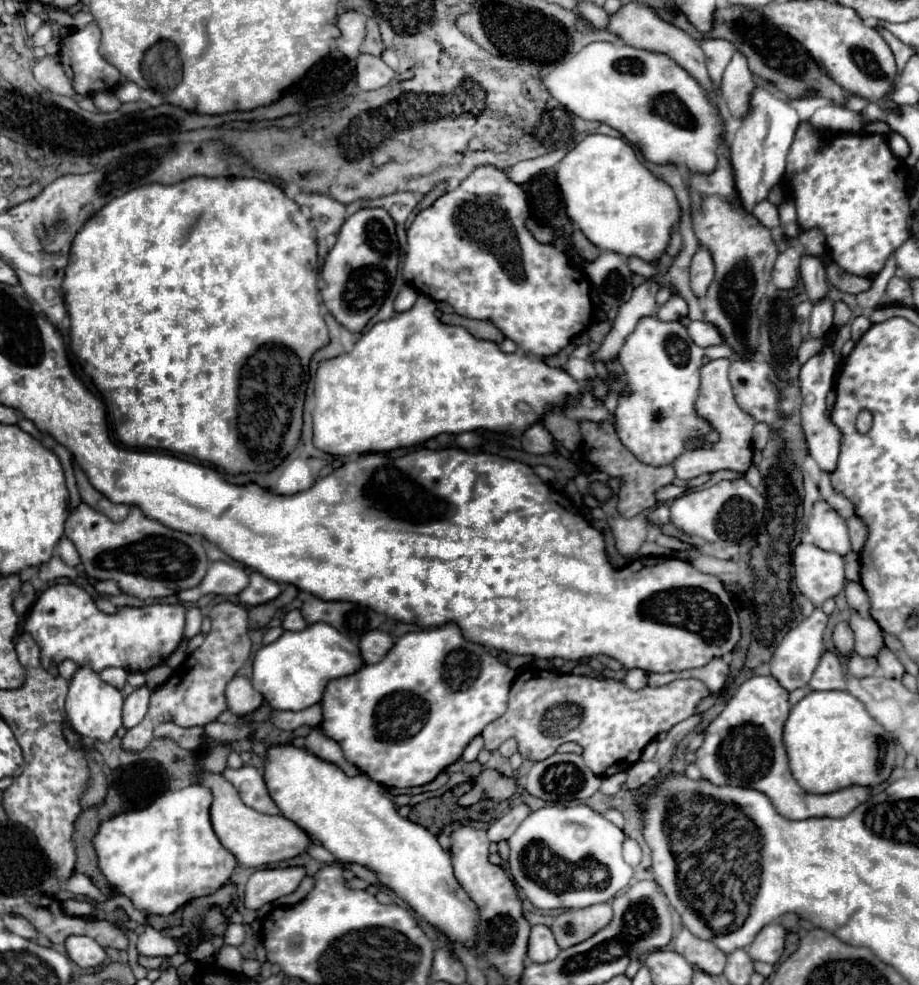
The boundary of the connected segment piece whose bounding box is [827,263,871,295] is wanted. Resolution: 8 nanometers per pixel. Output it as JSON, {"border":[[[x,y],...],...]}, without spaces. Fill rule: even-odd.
{"border":[[[829,263],[827,265],[827,279],[839,291],[855,293],[855,295],[861,293],[861,291],[865,291],[865,289],[869,289],[869,285],[871,285],[871,279],[859,277],[859,275],[853,275],[853,273],[847,273],[841,267],[837,267],[837,263]]]}

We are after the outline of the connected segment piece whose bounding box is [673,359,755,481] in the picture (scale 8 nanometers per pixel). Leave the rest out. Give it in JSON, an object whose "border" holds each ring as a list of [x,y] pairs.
{"border":[[[717,359],[709,361],[701,369],[701,389],[699,397],[695,401],[695,413],[705,419],[715,433],[719,433],[719,441],[713,443],[711,447],[701,447],[701,449],[691,449],[679,455],[673,463],[677,477],[689,481],[693,477],[699,477],[703,473],[713,473],[719,469],[733,469],[733,471],[747,471],[751,467],[751,457],[753,457],[753,427],[755,421],[737,407],[731,391],[731,383],[727,379],[727,369],[729,369],[731,359]]]}

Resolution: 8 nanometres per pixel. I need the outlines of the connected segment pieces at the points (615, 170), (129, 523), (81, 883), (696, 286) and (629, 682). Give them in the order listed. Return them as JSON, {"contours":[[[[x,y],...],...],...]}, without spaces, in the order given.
{"contours":[[[[587,135],[557,167],[557,181],[567,205],[567,215],[579,225],[585,237],[599,249],[617,251],[625,257],[637,255],[645,261],[659,259],[669,243],[669,231],[679,221],[679,205],[669,183],[655,177],[635,155],[635,149],[621,137]]],[[[81,503],[65,523],[65,535],[75,543],[87,575],[111,579],[125,593],[147,599],[179,593],[195,587],[207,573],[209,559],[197,535],[175,531],[145,517],[137,507],[121,523],[109,521],[103,513]]],[[[75,873],[71,879],[67,879],[67,883],[63,883],[63,889],[73,895],[87,895],[93,901],[105,901],[105,895],[91,883],[91,879],[87,875]]],[[[699,247],[691,261],[691,289],[695,295],[705,295],[709,283],[713,281],[713,259],[709,259],[709,251]]],[[[629,669],[627,675],[625,675],[625,679],[623,679],[623,683],[629,689],[635,689],[637,691],[637,689],[641,689],[641,687],[647,685],[647,673],[641,671],[641,669]]]]}

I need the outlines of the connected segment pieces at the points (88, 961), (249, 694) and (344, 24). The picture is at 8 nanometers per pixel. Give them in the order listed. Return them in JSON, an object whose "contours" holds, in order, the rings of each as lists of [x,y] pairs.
{"contours":[[[[73,935],[67,937],[65,941],[65,949],[67,955],[81,967],[81,969],[97,969],[107,961],[107,953],[105,947],[101,947],[97,941],[93,941],[91,937],[83,937],[83,935]]],[[[239,675],[233,677],[231,683],[227,685],[225,697],[227,697],[229,711],[233,711],[235,715],[253,713],[255,709],[259,709],[259,705],[263,705],[263,697],[259,691],[253,689],[251,679]]],[[[345,11],[337,19],[337,27],[341,29],[341,37],[335,41],[335,49],[339,49],[347,57],[357,57],[359,47],[365,39],[365,21],[367,17],[357,11]]]]}

